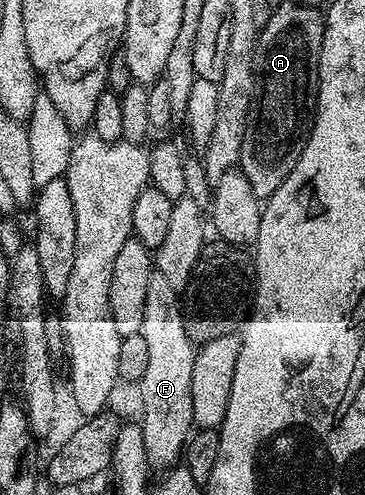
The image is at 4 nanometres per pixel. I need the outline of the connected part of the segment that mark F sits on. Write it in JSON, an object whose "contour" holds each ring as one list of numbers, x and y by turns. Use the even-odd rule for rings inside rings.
{"contour":[[152,272,150,283,146,283,146,311,139,331,146,339,150,364,146,367,146,375,142,375,138,383,140,405,144,408,144,418,139,418,138,424,142,427,149,466,156,468,157,465,160,471,175,466,181,460,194,429,190,411,190,379,197,346,187,335,182,301,176,297,179,297,177,289,161,273]]}

